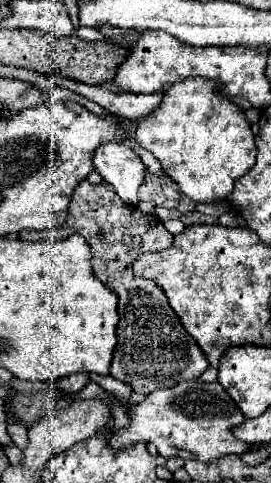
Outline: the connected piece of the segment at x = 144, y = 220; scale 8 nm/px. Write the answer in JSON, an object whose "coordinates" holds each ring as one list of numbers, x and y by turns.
{"coordinates":[[83,180,69,204,67,220,61,228,43,232,19,232,25,242,37,240,61,240,71,234,81,234,91,248,91,266,95,276,117,294,119,298,119,324,117,324,117,346,113,352,111,376,131,384,133,394,147,396,159,388,173,388,181,380,195,380,207,368,209,360,197,342,185,332,177,314,167,302,167,296,159,284,145,278,135,278,133,262,143,252,159,252,173,244,169,234,157,216,143,214,139,208,125,204,107,182,91,184]]}

